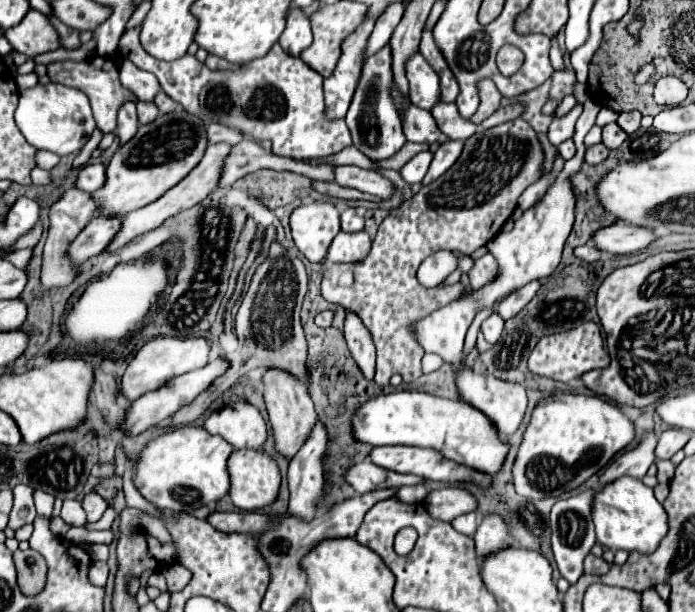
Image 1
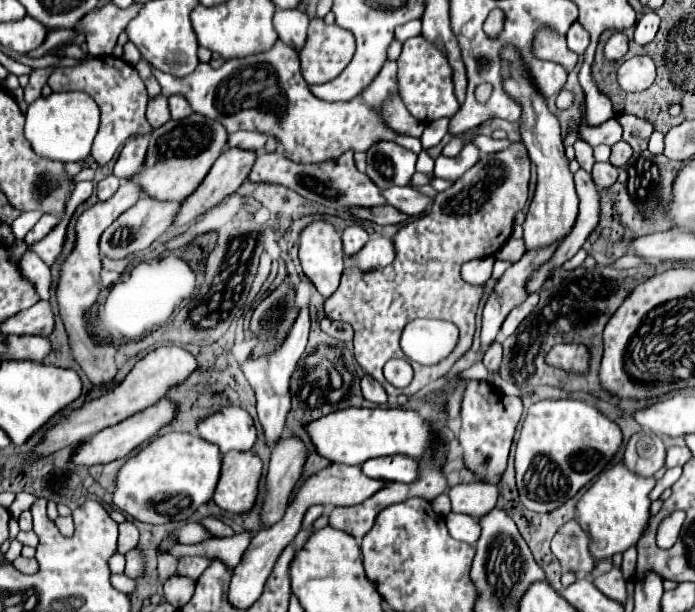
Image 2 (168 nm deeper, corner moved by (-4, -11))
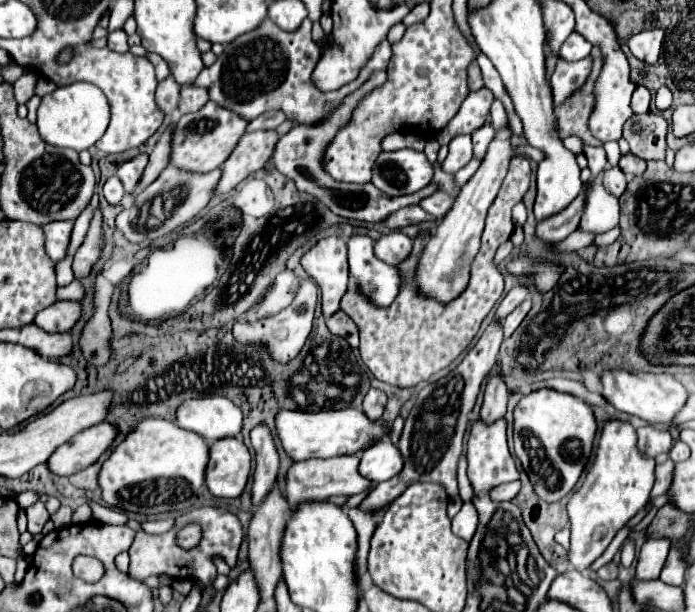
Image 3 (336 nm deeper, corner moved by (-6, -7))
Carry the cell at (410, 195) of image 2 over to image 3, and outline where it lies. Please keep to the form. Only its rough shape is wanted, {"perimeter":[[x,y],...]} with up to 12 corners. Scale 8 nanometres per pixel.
{"perimeter":[[434,191],[418,205],[434,217],[444,217],[454,197]]}

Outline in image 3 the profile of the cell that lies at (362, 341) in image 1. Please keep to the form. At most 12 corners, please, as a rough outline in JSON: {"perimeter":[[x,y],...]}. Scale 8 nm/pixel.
{"perimeter":[[370,387],[362,411],[380,419],[386,407],[384,391]]}

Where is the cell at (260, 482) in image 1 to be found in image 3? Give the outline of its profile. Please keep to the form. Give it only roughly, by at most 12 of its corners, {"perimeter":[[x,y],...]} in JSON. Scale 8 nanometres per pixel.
{"perimeter":[[240,437],[210,447],[206,485],[214,497],[246,489],[252,455]]}

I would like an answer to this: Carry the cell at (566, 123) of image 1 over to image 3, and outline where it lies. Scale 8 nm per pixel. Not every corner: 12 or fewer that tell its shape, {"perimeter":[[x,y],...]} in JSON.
{"perimeter":[[584,145],[588,169],[598,177],[606,169],[602,147]]}

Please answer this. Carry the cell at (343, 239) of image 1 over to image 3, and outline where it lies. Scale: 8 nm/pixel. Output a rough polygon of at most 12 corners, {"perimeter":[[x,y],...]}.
{"perimeter":[[400,231],[382,235],[374,255],[398,265],[412,251],[412,239]]}

